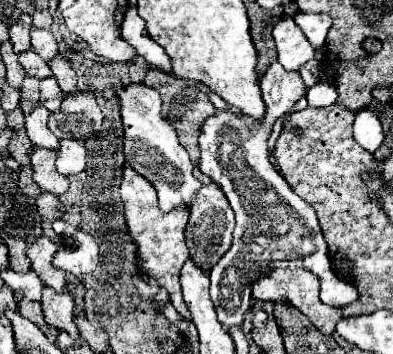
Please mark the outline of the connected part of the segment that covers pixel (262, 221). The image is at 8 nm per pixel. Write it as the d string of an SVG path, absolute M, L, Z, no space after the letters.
M285 16L277 22L277 26L273 28L273 38L279 52L277 60L287 70L277 60L273 60L267 72L261 76L259 86L265 102L263 118L255 120L235 110L219 110L213 116L209 116L199 130L199 170L207 174L223 190L223 194L229 200L229 206L235 212L233 246L223 256L223 262L219 262L209 274L211 300L215 304L217 318L225 330L243 324L243 316L251 306L251 284L259 276L263 276L263 272L271 272L273 268L305 268L317 274L317 278L321 280L321 300L327 306L343 308L359 298L359 292L351 282L345 284L343 280L335 278L335 272L331 272L329 248L323 238L313 206L289 188L285 178L277 172L277 168L269 162L267 156L267 138L275 120L287 114L297 104L297 100L305 96L305 92L311 108L331 106L339 98L337 88L331 83L324 83L331 82L335 74L327 72L321 66L319 72L323 82L305 90L301 74L289 70L299 70L307 60L313 58L313 54L319 62L324 61L325 48L321 47L315 52L291 16Z

